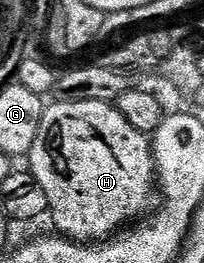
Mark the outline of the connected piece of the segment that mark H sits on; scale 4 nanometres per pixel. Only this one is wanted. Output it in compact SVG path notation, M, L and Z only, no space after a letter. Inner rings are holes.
M57 100L53 104L45 107L45 115L39 124L39 136L35 136L35 144L27 156L28 169L47 196L48 213L53 216L58 235L82 244L103 242L134 220L150 213L153 194L155 202L155 167L150 139L143 132L131 128L116 105L95 100Z

